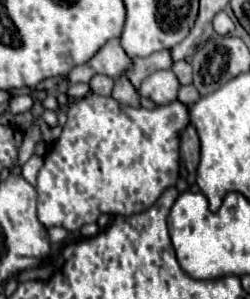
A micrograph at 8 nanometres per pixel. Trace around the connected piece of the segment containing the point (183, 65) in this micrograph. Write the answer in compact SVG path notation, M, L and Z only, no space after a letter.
M178 61L178 63L174 63L172 71L174 71L174 75L178 77L178 81L180 81L182 85L188 85L188 83L192 81L192 67L190 67L186 61Z

